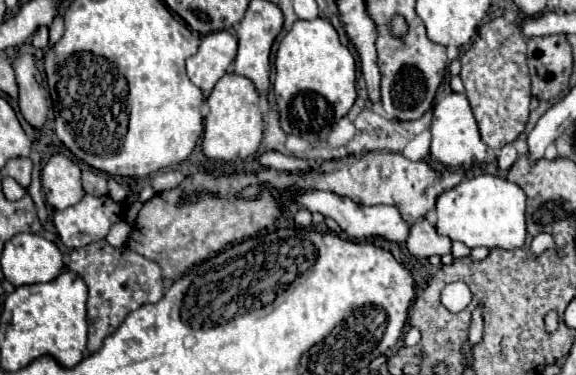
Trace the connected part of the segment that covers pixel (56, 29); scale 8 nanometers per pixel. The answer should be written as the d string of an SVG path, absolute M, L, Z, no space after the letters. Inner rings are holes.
M57 16L53 20L53 24L49 26L49 46L43 50L43 56L47 56L51 52L51 48L53 48L53 44L57 44L61 40L61 34L63 34L63 18Z

